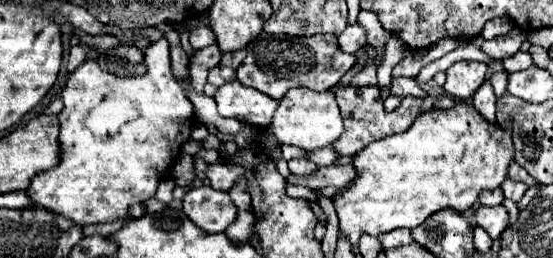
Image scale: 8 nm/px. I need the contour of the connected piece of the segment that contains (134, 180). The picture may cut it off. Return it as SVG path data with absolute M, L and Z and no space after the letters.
M159 39L145 51L145 73L139 77L115 77L99 69L97 61L85 61L77 71L71 73L61 93L63 111L57 115L61 123L61 163L47 169L31 181L27 195L33 203L57 211L79 225L109 223L127 217L127 209L135 203L145 203L157 191L159 181L175 165L181 145L191 139L195 127L195 109L189 101L181 81L173 75L169 43Z

